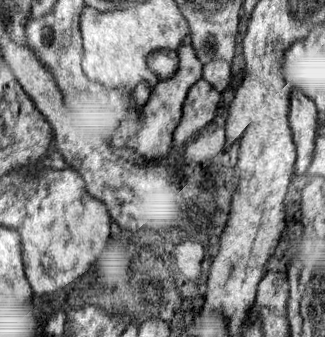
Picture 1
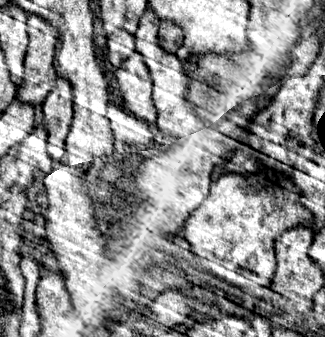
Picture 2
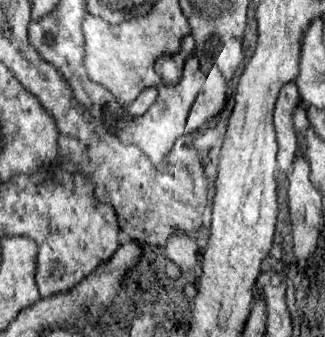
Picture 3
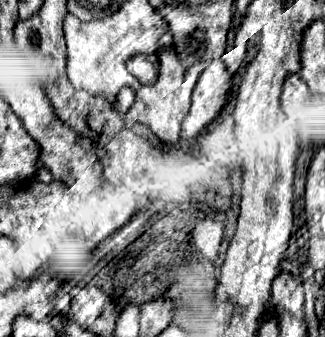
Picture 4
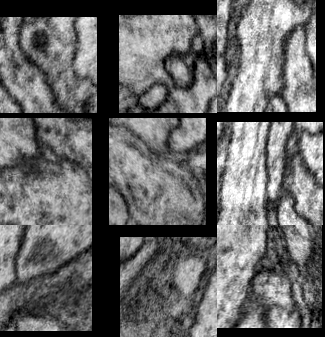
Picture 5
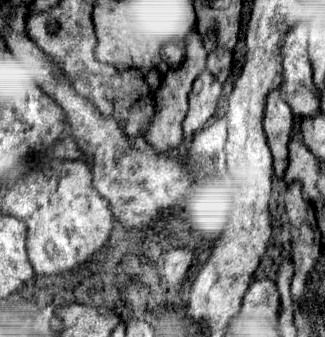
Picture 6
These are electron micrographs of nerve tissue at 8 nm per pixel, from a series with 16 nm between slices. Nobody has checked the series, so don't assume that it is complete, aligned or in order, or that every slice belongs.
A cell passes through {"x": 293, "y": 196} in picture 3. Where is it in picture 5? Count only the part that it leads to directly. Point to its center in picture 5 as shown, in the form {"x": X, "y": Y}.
{"x": 298, "y": 228}

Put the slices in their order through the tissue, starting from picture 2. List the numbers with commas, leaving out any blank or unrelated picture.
2, 6, 1, 4, 5, 3

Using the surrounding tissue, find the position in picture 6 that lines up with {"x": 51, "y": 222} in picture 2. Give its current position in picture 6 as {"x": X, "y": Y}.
{"x": 264, "y": 225}

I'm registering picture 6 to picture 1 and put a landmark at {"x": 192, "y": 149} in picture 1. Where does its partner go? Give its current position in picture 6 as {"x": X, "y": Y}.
{"x": 199, "y": 142}

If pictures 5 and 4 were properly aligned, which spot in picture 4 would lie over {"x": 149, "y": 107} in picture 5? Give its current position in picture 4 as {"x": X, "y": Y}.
{"x": 122, "y": 112}

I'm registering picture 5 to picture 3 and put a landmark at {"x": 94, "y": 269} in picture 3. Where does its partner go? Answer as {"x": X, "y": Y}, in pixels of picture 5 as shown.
{"x": 87, "y": 249}

